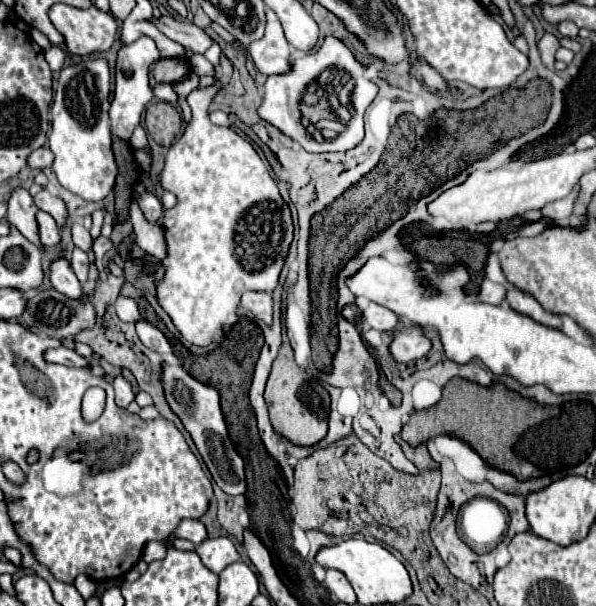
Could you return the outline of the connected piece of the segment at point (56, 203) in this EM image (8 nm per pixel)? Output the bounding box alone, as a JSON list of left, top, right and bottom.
[33,189,69,231]

